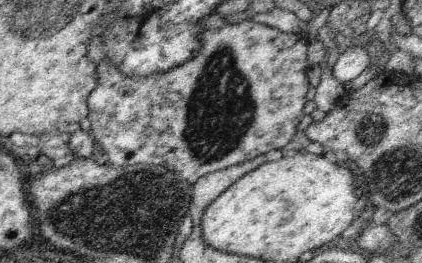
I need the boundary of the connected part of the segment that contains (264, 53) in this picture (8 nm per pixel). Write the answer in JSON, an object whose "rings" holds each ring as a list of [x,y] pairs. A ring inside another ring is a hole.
{"rings":[[[246,19],[238,23],[227,23],[221,28],[214,30],[204,30],[199,33],[199,43],[201,48],[199,53],[193,59],[187,60],[184,64],[163,71],[157,75],[143,75],[143,77],[125,77],[119,73],[117,67],[111,65],[111,61],[105,61],[97,67],[97,87],[91,91],[87,103],[89,103],[89,117],[94,139],[98,142],[99,147],[103,148],[105,155],[108,157],[108,164],[113,167],[126,167],[135,164],[145,164],[152,166],[163,166],[180,174],[181,178],[194,184],[204,175],[228,168],[232,165],[245,163],[255,159],[260,155],[268,153],[271,150],[283,149],[288,145],[297,134],[297,126],[305,116],[303,109],[307,102],[307,92],[309,91],[309,77],[306,70],[309,67],[307,62],[308,36],[303,33],[285,33],[277,28],[272,28],[266,24],[254,22]]]}

